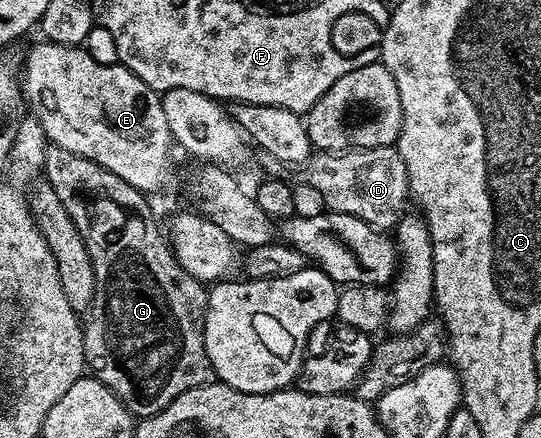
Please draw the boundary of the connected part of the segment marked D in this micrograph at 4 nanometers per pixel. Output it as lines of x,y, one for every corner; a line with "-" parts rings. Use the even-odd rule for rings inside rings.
395,145
348,149
346,153
315,151
306,162
306,169
306,184
321,191
321,199
325,199
330,212
357,215
357,219
380,231
391,231
408,208
407,172

